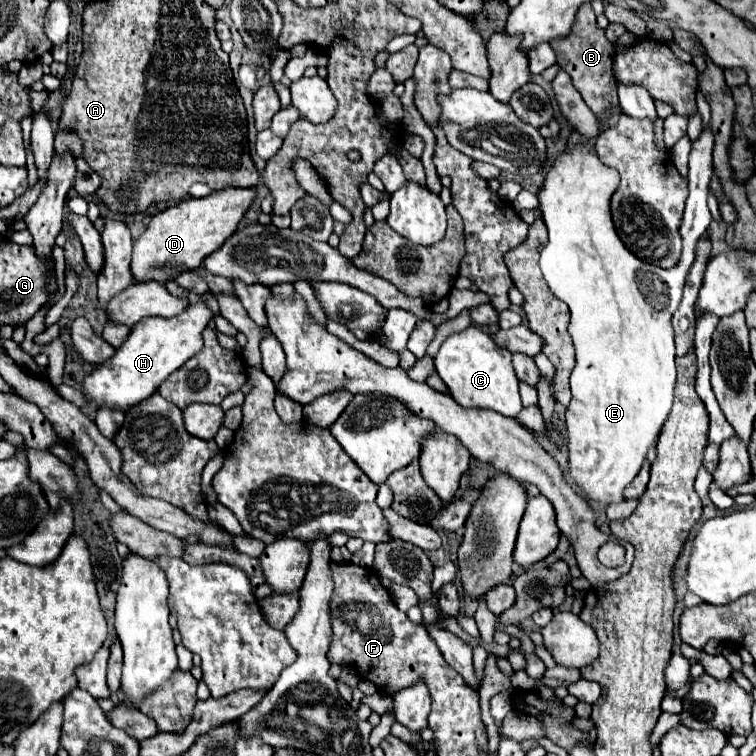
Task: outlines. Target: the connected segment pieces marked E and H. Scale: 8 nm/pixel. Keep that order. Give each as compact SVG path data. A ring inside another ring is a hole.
M559 71L553 79L553 93L559 103L561 115L567 123L583 137L575 147L567 147L547 171L543 185L537 193L541 219L549 231L549 243L541 251L541 271L555 293L557 299L565 301L571 311L569 335L575 345L577 365L571 373L571 393L573 399L567 407L567 433L569 433L569 471L577 487L583 491L585 499L601 501L605 505L623 501L623 489L639 473L647 449L655 443L665 419L669 417L673 405L673 387L675 387L675 345L673 345L673 325L671 317L677 311L683 295L685 275L695 259L693 251L699 237L707 231L711 223L711 213L707 207L709 181L713 175L713 133L703 131L701 137L693 143L689 153L689 197L685 203L685 217L681 225L683 237L683 255L677 267L661 269L651 267L637 259L623 241L617 237L617 231L611 221L609 201L617 191L619 173L613 167L607 167L595 155L595 149L589 149L589 139L599 135L597 117L585 105L579 91L573 87L571 77L565 71Z
M203 299L189 301L189 309L177 317L145 317L133 325L127 341L111 359L101 363L83 383L83 393L99 407L119 407L127 411L147 399L157 387L187 359L203 349L203 329L213 319L209 305Z

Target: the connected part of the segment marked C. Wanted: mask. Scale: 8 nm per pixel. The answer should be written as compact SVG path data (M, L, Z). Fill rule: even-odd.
M467 327L461 333L449 335L435 355L435 369L449 387L451 397L463 407L490 409L505 417L517 417L523 409L519 399L519 381L511 365L511 353L497 347L495 341L477 327Z

